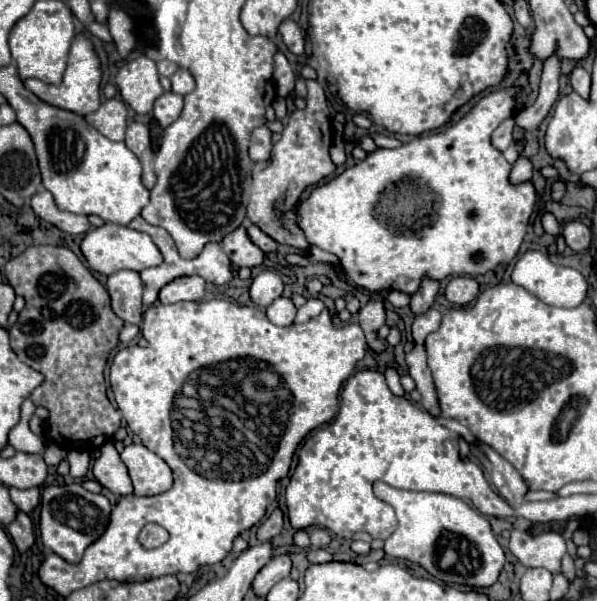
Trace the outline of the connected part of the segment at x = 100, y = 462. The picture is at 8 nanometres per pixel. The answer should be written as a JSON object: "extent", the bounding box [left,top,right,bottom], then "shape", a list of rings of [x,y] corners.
{"extent":[92,440,132,496],"shape":[[[112,440],[100,448],[100,456],[94,460],[92,472],[98,478],[98,482],[116,496],[132,494],[132,480],[128,476],[128,468],[122,462]]]}

